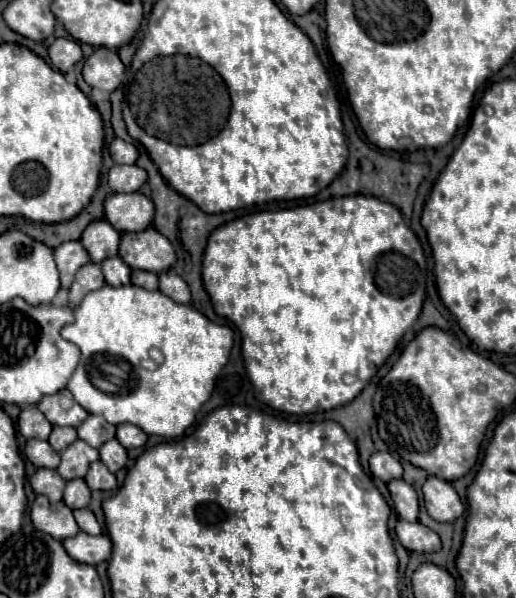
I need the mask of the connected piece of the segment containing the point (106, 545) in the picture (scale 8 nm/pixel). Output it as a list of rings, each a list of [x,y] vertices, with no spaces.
[[[80,531],[76,537],[64,539],[62,543],[64,549],[70,553],[70,557],[88,565],[98,565],[102,561],[108,561],[112,551],[112,541],[108,539],[108,535],[88,535],[84,531]]]

